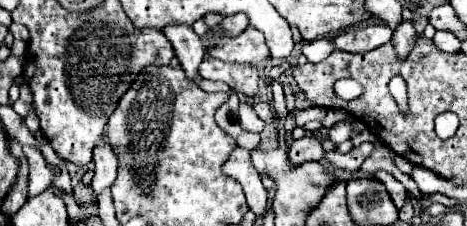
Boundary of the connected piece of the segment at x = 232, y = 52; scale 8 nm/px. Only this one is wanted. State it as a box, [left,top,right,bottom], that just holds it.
[209,26,269,66]

